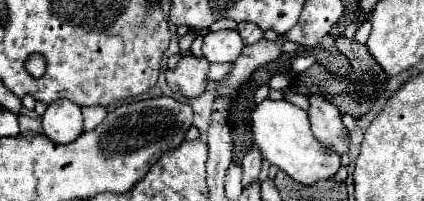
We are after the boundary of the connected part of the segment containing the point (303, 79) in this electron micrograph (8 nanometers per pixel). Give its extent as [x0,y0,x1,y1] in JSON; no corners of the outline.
[292,32,386,120]

